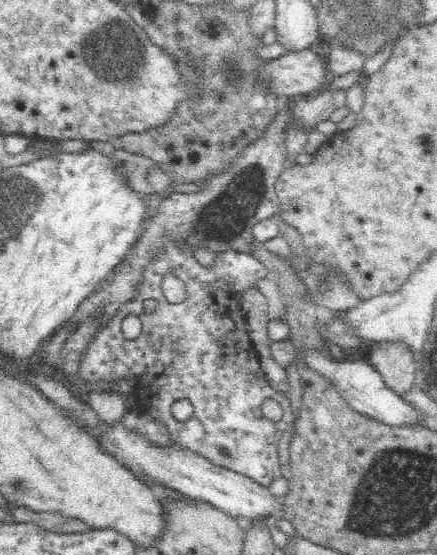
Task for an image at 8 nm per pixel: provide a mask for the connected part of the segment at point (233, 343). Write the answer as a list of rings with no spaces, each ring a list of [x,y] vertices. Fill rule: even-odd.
[[[168,241],[162,252],[151,258],[149,264],[145,264],[143,278],[133,298],[135,304],[123,304],[115,317],[91,338],[91,344],[80,358],[79,376],[89,382],[104,380],[108,383],[113,378],[120,378],[125,386],[132,379],[135,381],[134,390],[143,391],[139,400],[145,411],[167,425],[171,444],[191,449],[207,457],[215,465],[243,474],[266,486],[282,477],[277,446],[281,436],[293,422],[293,413],[287,394],[278,390],[275,392],[264,369],[260,367],[260,358],[251,345],[247,331],[242,296],[245,291],[253,289],[258,280],[270,275],[265,265],[249,253],[227,251],[216,255],[213,266],[205,267],[194,258],[194,252],[189,247],[177,247],[175,241]],[[167,272],[175,272],[184,282],[187,296],[183,302],[171,304],[162,293],[162,280]],[[149,298],[158,302],[152,314],[145,313],[143,307],[143,302]],[[132,314],[137,314],[141,319],[143,328],[137,338],[128,340],[121,332],[121,327],[123,320]],[[272,397],[275,397],[283,409],[279,422],[271,422],[261,414],[261,404]],[[180,398],[187,398],[194,406],[194,412],[187,422],[179,422],[171,414],[171,405]]]

